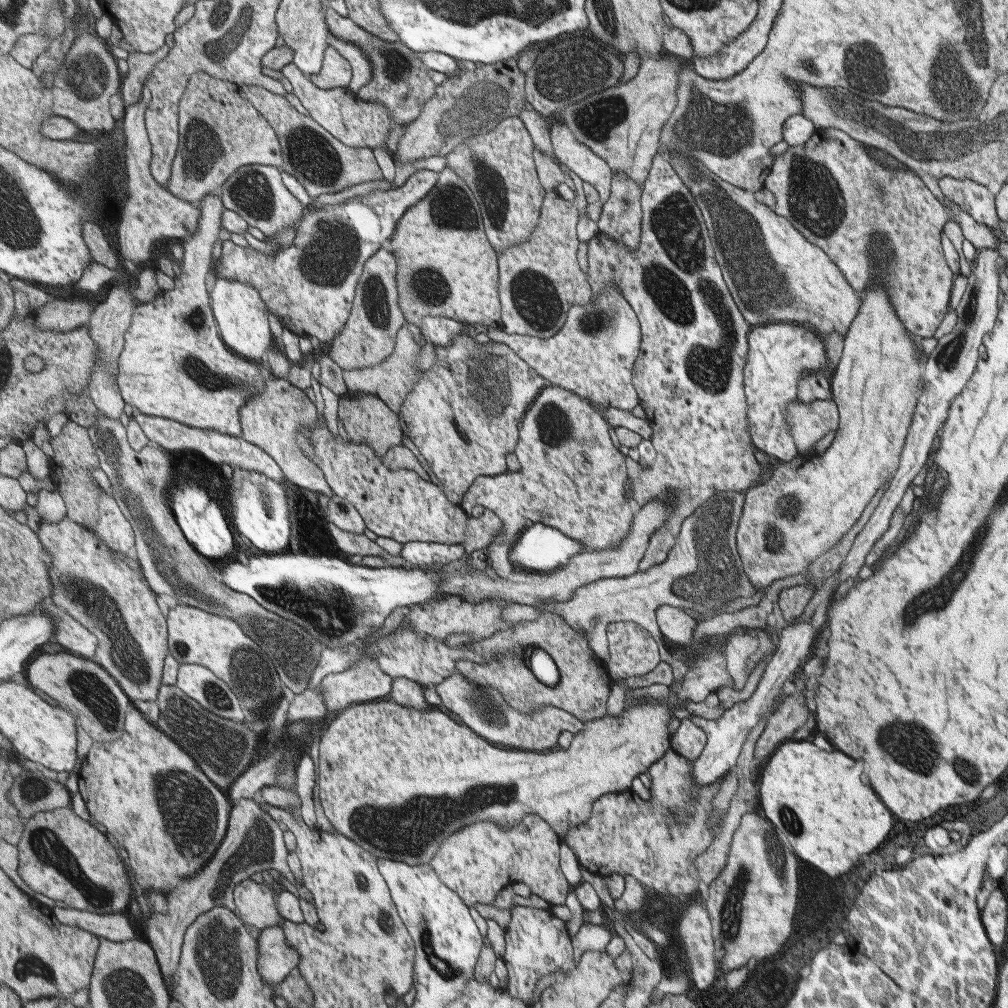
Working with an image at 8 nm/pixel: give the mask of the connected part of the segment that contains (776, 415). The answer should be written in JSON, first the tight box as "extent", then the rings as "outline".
{"extent":[742,322,830,461],"outline":[[[774,322],[769,325],[753,325],[747,333],[747,360],[742,370],[742,389],[745,395],[747,432],[753,446],[761,452],[786,461],[800,455],[786,421],[786,404],[798,400],[801,378],[812,372],[830,373],[826,348],[821,334],[800,325]]]}

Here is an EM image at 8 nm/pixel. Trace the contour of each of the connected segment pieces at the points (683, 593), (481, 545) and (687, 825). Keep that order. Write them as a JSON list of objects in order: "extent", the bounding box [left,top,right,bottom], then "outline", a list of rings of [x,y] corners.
[{"extent":[505,492,762,659],"outline":[[[717,492],[680,524],[680,532],[674,546],[661,564],[636,571],[626,577],[602,578],[576,588],[565,602],[545,601],[540,607],[523,603],[511,603],[505,607],[505,621],[513,626],[539,619],[539,614],[552,612],[565,620],[573,629],[589,636],[589,647],[594,656],[609,659],[605,638],[605,627],[610,623],[633,622],[653,634],[657,641],[664,637],[657,628],[655,614],[658,607],[669,605],[690,608],[701,617],[713,618],[716,609],[728,600],[747,598],[762,587],[750,583],[749,571],[741,562],[738,551],[737,531],[741,515],[744,514],[744,492]]]},{"extent":[463,508,504,553],"outline":[[[487,508],[479,518],[470,517],[468,520],[468,532],[463,546],[467,553],[484,549],[494,542],[494,538],[501,531],[504,531],[501,517],[494,510]]]},{"extent":[561,748,720,900],"outline":[[[669,748],[665,751],[664,756],[660,760],[657,760],[656,763],[649,767],[648,772],[651,779],[650,784],[650,799],[642,800],[639,796],[633,793],[630,790],[621,791],[619,793],[608,793],[603,796],[600,796],[595,803],[593,804],[592,816],[586,820],[586,822],[580,822],[577,826],[570,827],[570,830],[566,832],[566,835],[561,842],[564,842],[576,856],[577,862],[580,867],[586,868],[589,872],[597,874],[602,877],[604,875],[612,875],[617,873],[620,875],[628,874],[631,875],[637,882],[640,882],[644,887],[649,889],[652,893],[659,894],[661,898],[677,897],[680,899],[693,900],[694,896],[701,897],[701,884],[706,882],[701,882],[702,878],[697,875],[696,868],[693,866],[694,858],[701,855],[702,852],[706,851],[706,848],[713,842],[713,834],[709,829],[709,824],[705,824],[705,818],[708,818],[707,812],[710,812],[711,800],[715,796],[715,793],[720,787],[720,781],[713,781],[711,784],[701,785],[694,781],[692,777],[693,764],[691,761],[686,760],[685,757],[682,757],[680,754],[677,754],[673,749]]]}]

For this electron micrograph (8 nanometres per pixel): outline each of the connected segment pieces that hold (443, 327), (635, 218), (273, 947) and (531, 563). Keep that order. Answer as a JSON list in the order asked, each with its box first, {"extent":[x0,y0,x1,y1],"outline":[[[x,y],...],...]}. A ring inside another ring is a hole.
[{"extent":[421,316,469,346],"outline":[[[427,316],[421,320],[421,334],[429,343],[435,343],[437,346],[450,346],[454,338],[460,334],[469,333],[466,323],[462,323],[451,318],[439,316]]]},{"extent":[595,172,642,249],"outline":[[[623,172],[613,174],[609,198],[602,204],[595,222],[598,232],[623,243],[626,249],[637,248],[640,241],[641,194],[642,185],[627,178]]]},{"extent":[258,927,302,986],"outline":[[[284,927],[266,928],[258,938],[260,975],[269,984],[279,986],[292,972],[299,968],[302,956],[288,944]]]},{"extent":[509,523,582,572],"outline":[[[533,523],[509,550],[509,561],[514,569],[549,572],[568,564],[572,556],[582,552],[582,544],[571,537],[563,536],[559,530],[541,523]]]}]

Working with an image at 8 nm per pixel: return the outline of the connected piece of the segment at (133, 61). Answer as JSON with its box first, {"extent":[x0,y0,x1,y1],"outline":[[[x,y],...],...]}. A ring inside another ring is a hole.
{"extent":[121,45,170,107],"outline":[[[165,45],[153,54],[133,51],[128,55],[127,63],[129,69],[122,81],[121,90],[121,96],[127,107],[142,99],[146,82],[155,70],[156,64],[163,60],[169,53],[170,48]]]}

